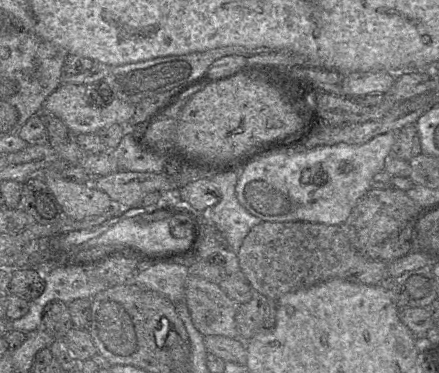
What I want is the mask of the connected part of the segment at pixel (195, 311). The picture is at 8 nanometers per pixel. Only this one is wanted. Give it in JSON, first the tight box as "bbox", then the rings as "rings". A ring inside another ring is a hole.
{"bbox":[184,275,239,337],"rings":[[[189,275],[185,282],[184,303],[193,325],[204,337],[238,337],[235,315],[239,304],[229,298],[219,284]]]}

